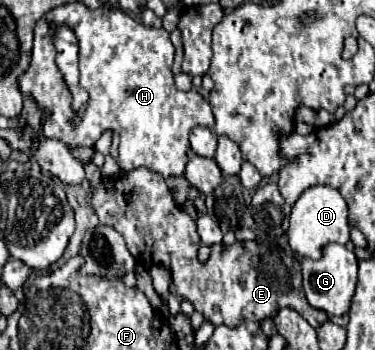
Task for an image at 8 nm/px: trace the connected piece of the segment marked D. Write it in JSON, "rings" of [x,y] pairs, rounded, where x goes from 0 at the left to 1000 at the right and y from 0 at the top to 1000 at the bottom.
{"rings":[[[829,531],[813,543],[797,571],[781,583],[781,606],[771,617],[765,651],[771,703],[787,726],[813,737],[856,737],[856,714],[877,691],[920,697],[931,691],[931,640],[925,640],[925,583],[915,560],[883,531]]]}

